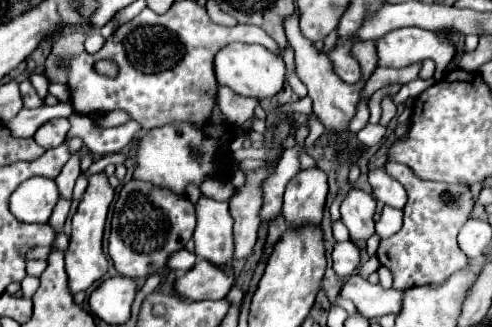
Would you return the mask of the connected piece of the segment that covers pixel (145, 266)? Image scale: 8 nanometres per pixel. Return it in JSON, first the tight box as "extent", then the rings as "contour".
{"extent":[109,180,195,278],"contour":[[[129,180],[123,184],[113,208],[109,256],[119,274],[129,278],[151,276],[167,266],[173,252],[183,250],[195,230],[195,206],[189,198],[179,196],[167,188],[157,188],[143,180]]]}

